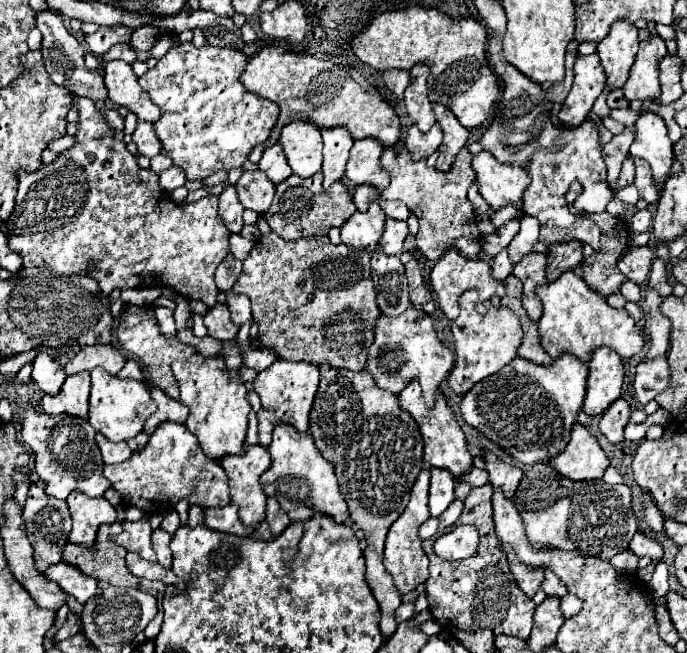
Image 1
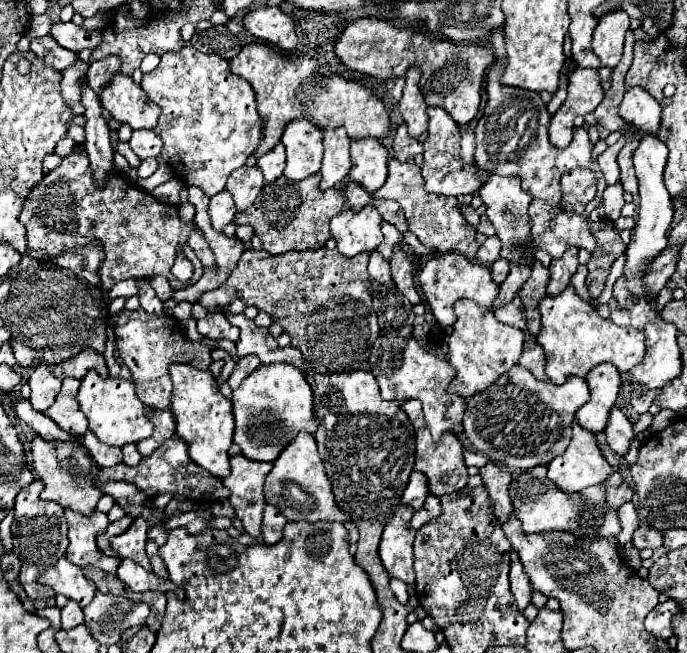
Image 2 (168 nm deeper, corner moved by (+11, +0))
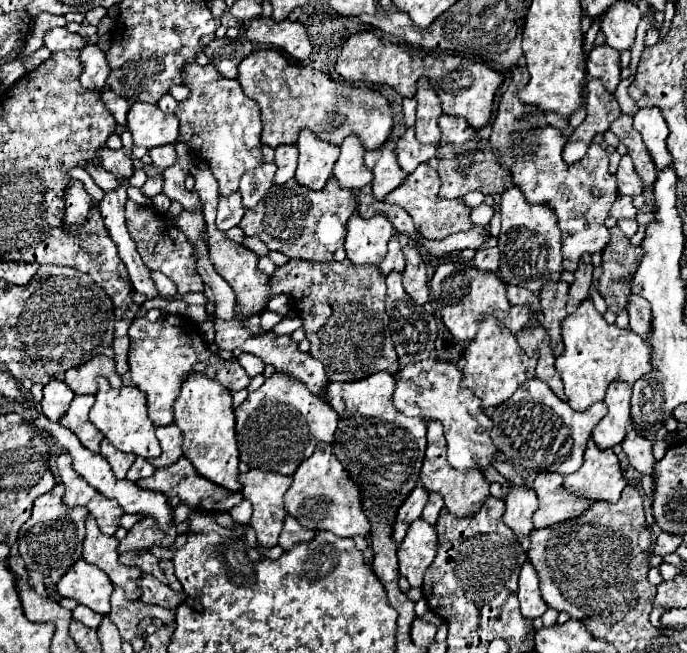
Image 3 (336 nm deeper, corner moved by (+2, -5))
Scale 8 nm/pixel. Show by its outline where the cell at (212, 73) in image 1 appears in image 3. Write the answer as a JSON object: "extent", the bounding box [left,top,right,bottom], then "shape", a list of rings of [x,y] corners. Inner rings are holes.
{"extent":[175,63,263,197],"shape":[[[211,63],[185,65],[181,69],[181,81],[189,87],[189,97],[179,101],[175,111],[175,117],[179,119],[179,137],[175,145],[187,145],[197,157],[201,157],[219,183],[219,195],[227,197],[237,191],[239,179],[247,171],[263,163],[259,105],[245,97],[237,79],[221,77]]]}

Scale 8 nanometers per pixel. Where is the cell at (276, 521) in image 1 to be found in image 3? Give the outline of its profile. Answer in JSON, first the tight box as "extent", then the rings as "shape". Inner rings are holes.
{"extent":[279,515,315,551],"shape":[[[287,515],[285,521],[283,521],[283,531],[281,531],[281,537],[279,537],[279,545],[283,547],[283,551],[289,551],[297,543],[311,541],[313,535],[315,535],[315,531],[309,531],[305,527],[301,527],[295,517]]]}

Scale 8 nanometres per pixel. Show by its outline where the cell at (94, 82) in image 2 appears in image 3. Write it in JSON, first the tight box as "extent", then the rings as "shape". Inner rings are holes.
{"extent":[101,87,131,125],"shape":[[[109,87],[103,89],[101,99],[103,99],[105,107],[111,111],[111,115],[115,117],[115,121],[117,121],[119,125],[125,125],[125,123],[127,123],[127,121],[125,121],[125,115],[127,115],[127,111],[129,111],[129,107],[131,107],[131,101],[125,101],[123,97],[117,97],[117,93],[113,93]]]}

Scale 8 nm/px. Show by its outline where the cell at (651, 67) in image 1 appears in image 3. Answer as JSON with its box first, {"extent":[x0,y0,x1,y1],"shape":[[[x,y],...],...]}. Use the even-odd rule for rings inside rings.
{"extent":[633,107,671,169],"shape":[[[657,107],[637,109],[637,113],[633,115],[633,127],[641,133],[643,143],[647,145],[647,149],[655,161],[655,167],[663,169],[667,165],[671,165],[671,155],[665,145],[667,125],[665,125],[661,111]]]}

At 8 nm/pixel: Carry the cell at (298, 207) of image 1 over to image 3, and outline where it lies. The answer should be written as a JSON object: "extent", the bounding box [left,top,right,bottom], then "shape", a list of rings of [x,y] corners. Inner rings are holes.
{"extent":[239,177,357,261],"shape":[[[329,177],[321,191],[307,189],[295,179],[285,185],[273,185],[255,209],[247,209],[239,227],[249,237],[259,237],[269,249],[287,255],[289,259],[329,261],[335,249],[343,245],[345,223],[357,211],[355,195],[341,189],[335,177]]]}

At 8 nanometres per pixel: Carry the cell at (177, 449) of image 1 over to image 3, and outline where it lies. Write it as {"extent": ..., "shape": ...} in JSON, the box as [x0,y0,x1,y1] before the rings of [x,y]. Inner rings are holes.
{"extent":[137,457,243,513],"shape":[[[179,457],[179,461],[175,461],[173,465],[165,467],[165,469],[157,469],[151,477],[147,479],[139,479],[137,485],[141,489],[151,489],[151,491],[159,491],[167,497],[177,495],[183,503],[187,503],[191,509],[203,509],[209,513],[223,513],[229,511],[233,505],[243,501],[243,495],[239,491],[229,491],[229,489],[221,489],[221,485],[213,485],[209,479],[201,477],[195,473],[191,461],[187,457]]]}

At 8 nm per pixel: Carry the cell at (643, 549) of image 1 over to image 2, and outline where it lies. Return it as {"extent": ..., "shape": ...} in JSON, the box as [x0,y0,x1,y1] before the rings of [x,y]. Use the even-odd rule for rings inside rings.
{"extent":[634,526,664,548],"shape":[[[640,526],[636,532],[634,532],[634,546],[636,548],[660,548],[664,542],[662,538],[662,532],[650,528],[650,526]]]}

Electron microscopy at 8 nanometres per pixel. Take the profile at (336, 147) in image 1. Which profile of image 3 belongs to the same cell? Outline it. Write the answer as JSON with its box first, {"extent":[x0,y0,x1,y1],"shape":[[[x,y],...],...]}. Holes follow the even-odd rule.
{"extent":[333,135,373,191],"shape":[[[355,135],[345,137],[345,141],[341,143],[341,155],[335,163],[333,177],[341,183],[343,189],[357,191],[373,181],[373,173],[363,163],[363,153],[365,147]]]}

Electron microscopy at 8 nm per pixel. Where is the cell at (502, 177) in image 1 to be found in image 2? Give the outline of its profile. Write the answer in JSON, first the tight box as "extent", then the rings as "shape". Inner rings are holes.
{"extent":[480,176,536,266],"shape":[[[490,176],[488,182],[480,188],[480,198],[488,206],[486,214],[496,228],[496,236],[502,242],[500,258],[504,258],[516,266],[522,266],[522,264],[532,266],[536,262],[536,258],[534,258],[536,248],[532,244],[532,232],[530,232],[532,222],[528,218],[528,206],[532,202],[532,196],[520,188],[520,178],[516,178],[516,176]]]}

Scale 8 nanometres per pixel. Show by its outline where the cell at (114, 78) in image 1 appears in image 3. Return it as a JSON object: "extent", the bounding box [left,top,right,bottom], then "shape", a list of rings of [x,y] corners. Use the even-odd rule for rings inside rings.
{"extent":[127,101,179,149],"shape":[[[137,101],[127,113],[127,129],[131,131],[135,145],[151,149],[173,143],[179,133],[179,121],[173,113],[165,113],[157,105]]]}

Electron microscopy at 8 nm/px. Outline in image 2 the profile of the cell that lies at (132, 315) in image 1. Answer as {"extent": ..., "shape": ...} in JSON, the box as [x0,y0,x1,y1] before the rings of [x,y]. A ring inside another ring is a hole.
{"extent":[116,308,212,410],"shape":[[[142,308],[136,312],[122,310],[118,314],[116,348],[132,374],[132,380],[136,384],[136,396],[144,406],[154,410],[166,410],[170,406],[170,392],[172,392],[172,382],[168,374],[170,364],[186,362],[200,370],[208,370],[212,364],[210,348],[206,348],[204,344],[192,342],[176,318],[166,316],[166,324],[164,324],[164,316],[146,314]]]}

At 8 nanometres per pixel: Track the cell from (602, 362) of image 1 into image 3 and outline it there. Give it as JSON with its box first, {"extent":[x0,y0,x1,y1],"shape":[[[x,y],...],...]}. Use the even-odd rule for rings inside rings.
{"extent":[593,381,631,449],"shape":[[[613,381],[605,395],[609,411],[593,429],[593,441],[597,443],[599,449],[607,449],[623,441],[629,427],[629,409],[631,409],[629,401],[631,401],[629,383]]]}

